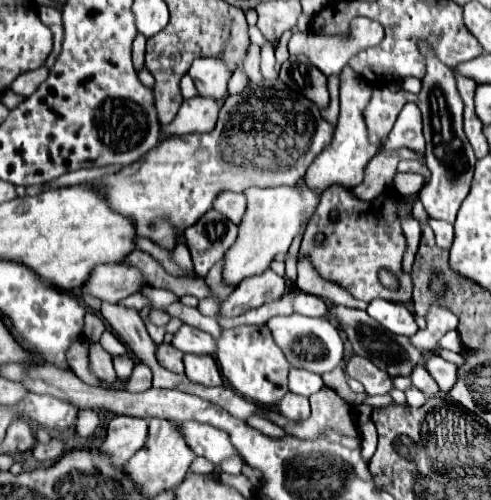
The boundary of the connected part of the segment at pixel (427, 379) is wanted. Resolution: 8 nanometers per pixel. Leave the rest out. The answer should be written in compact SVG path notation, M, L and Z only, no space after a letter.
M417 366L411 374L411 380L413 380L413 386L419 388L427 398L433 398L439 394L439 386L437 382L433 380L433 376L423 368L423 366Z

